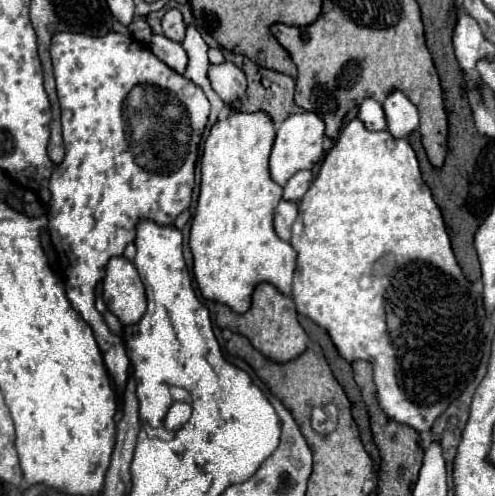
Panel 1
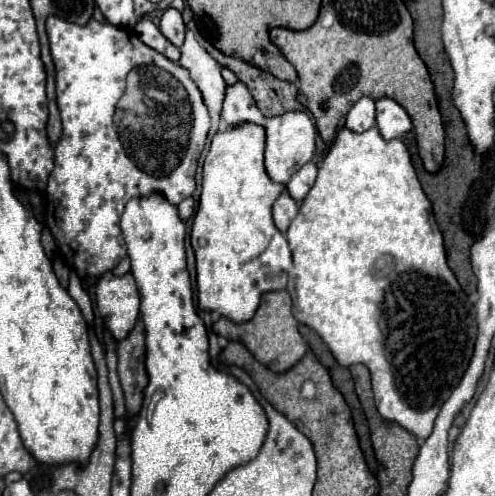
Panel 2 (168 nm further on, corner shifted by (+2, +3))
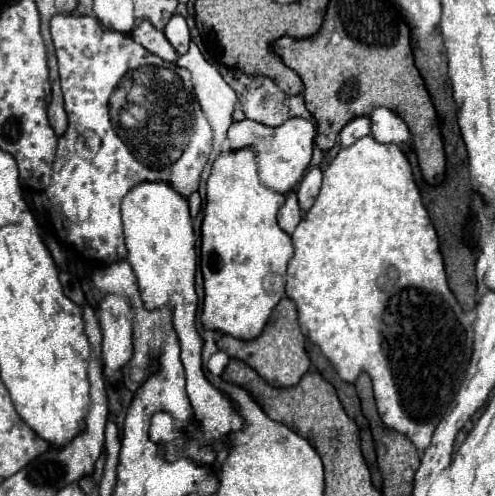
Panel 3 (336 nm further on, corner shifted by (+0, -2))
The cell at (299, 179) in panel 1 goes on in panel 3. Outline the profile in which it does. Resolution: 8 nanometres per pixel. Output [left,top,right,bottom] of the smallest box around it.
[296,167,322,211]

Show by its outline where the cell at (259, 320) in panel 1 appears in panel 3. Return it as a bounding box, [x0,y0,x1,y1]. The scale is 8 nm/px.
[218,297,310,387]

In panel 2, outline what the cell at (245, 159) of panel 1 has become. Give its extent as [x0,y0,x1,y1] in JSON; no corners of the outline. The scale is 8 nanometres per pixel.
[192,124,292,324]

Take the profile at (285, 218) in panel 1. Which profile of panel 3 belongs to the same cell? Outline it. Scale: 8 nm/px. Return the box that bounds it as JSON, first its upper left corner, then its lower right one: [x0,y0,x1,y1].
[278,191,302,233]

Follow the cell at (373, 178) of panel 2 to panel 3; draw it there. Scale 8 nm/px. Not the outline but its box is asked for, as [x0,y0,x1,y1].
[285,135,474,451]

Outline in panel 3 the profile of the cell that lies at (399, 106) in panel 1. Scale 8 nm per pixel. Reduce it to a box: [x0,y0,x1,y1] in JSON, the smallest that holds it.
[370,107,410,143]

